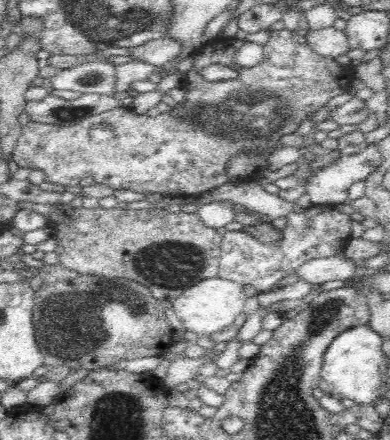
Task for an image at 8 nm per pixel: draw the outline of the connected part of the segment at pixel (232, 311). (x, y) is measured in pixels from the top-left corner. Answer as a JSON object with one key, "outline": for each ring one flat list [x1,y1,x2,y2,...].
{"outline":[[218,277,202,280,184,290,172,309,186,331,198,335,198,338,211,337,234,324,238,316,243,314,246,301,245,288,241,284]]}

